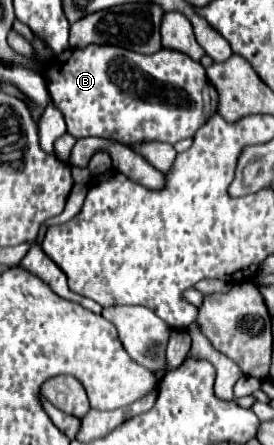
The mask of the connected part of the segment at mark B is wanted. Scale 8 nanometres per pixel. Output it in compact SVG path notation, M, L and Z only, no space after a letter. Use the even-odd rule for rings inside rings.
M90 44L88 48L70 48L58 56L54 56L44 68L44 78L52 102L64 114L68 132L76 138L100 136L112 138L120 144L132 142L168 142L176 144L184 138L194 138L198 128L218 112L218 94L212 84L206 80L206 70L200 62L190 60L190 56L182 52L174 52L168 48L158 50L158 54L142 56L140 52L130 52L122 46L98 46Z

